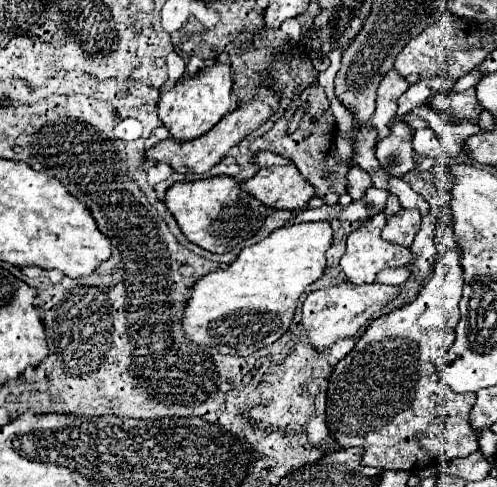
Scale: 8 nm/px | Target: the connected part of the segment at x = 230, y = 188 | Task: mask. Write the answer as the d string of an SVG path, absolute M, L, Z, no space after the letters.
M226 175L198 181L178 181L166 191L164 203L178 221L186 239L212 253L232 251L238 243L252 237L264 223L264 217L268 217L268 207L250 193L244 193L240 183Z

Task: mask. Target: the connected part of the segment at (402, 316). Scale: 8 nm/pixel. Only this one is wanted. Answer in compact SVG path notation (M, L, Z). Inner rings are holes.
M458 245L446 249L442 259L436 263L432 277L422 285L418 297L400 309L370 321L354 349L338 361L330 375L326 393L326 425L340 447L360 447L364 451L362 465L380 467L384 471L416 471L430 467L434 461L452 461L478 451L476 435L468 425L468 413L476 395L448 389L436 373L436 359L448 353L454 345L454 327L460 319L458 301L464 285L460 261L462 249Z

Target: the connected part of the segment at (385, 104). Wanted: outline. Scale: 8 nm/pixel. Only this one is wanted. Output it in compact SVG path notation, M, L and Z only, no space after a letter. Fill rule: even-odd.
M390 69L378 87L378 99L376 99L376 111L370 119L370 125L376 129L378 141L390 135L390 123L396 121L400 115L398 111L398 97L408 89L408 81L402 79L394 69Z

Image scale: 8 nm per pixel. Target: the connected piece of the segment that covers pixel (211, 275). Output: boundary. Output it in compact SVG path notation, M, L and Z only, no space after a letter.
M328 221L322 223L294 223L284 225L270 233L266 239L244 247L234 263L224 269L212 269L204 277L200 277L190 287L190 297L184 305L182 313L182 331L188 343L212 347L218 343L226 343L226 339L238 339L238 355L250 355L260 347L274 343L280 335L288 331L288 325L294 317L296 301L304 289L322 277L326 267L326 249L332 241L332 227Z

